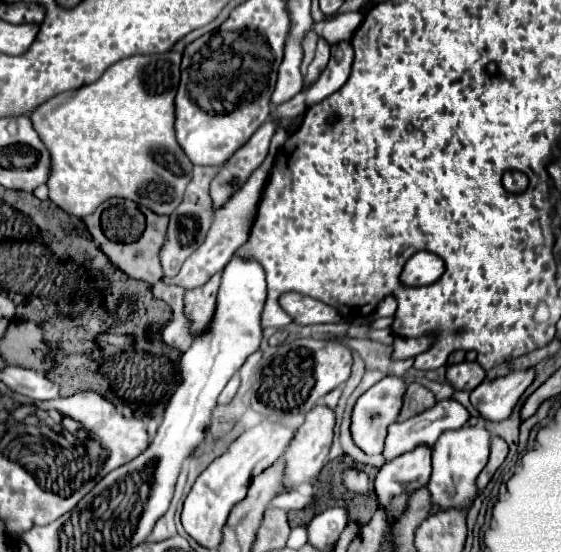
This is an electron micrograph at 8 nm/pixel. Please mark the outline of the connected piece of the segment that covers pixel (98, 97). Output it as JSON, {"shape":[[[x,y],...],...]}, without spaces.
{"shape":[[[171,50],[171,52],[163,52],[163,54],[149,54],[149,56],[129,56],[123,58],[119,62],[115,62],[113,66],[109,66],[107,72],[103,72],[103,76],[87,86],[81,86],[79,90],[69,90],[63,94],[57,94],[55,98],[47,100],[45,104],[41,104],[37,110],[33,110],[29,114],[29,120],[35,128],[37,134],[41,134],[41,140],[47,144],[45,148],[49,148],[49,156],[51,156],[51,174],[47,180],[47,188],[49,188],[49,200],[53,200],[61,210],[65,210],[71,216],[77,218],[85,218],[89,214],[95,212],[95,208],[105,202],[107,198],[127,198],[133,200],[141,206],[147,206],[149,210],[157,212],[157,214],[171,214],[183,200],[183,192],[185,186],[191,180],[191,172],[193,172],[193,164],[189,162],[189,158],[185,156],[185,152],[181,150],[181,146],[175,142],[175,132],[173,132],[173,110],[175,110],[175,92],[179,86],[179,64],[181,64],[181,54]]]}

